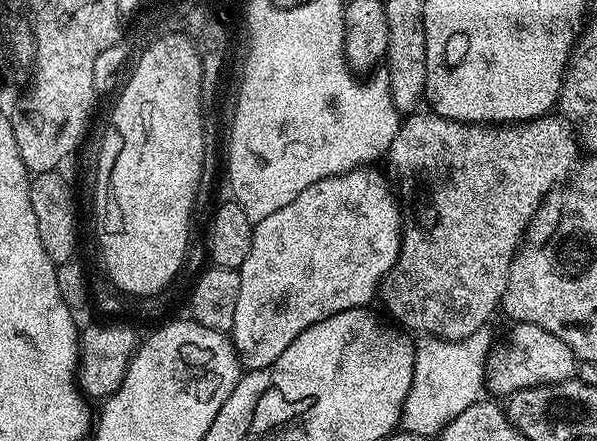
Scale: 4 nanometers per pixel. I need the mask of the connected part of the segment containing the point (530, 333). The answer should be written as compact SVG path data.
M515 322L510 331L510 340L502 348L491 350L486 364L485 390L491 396L509 397L520 389L539 387L549 383L563 383L565 379L575 378L576 360L572 349L560 337L554 337L540 325Z

